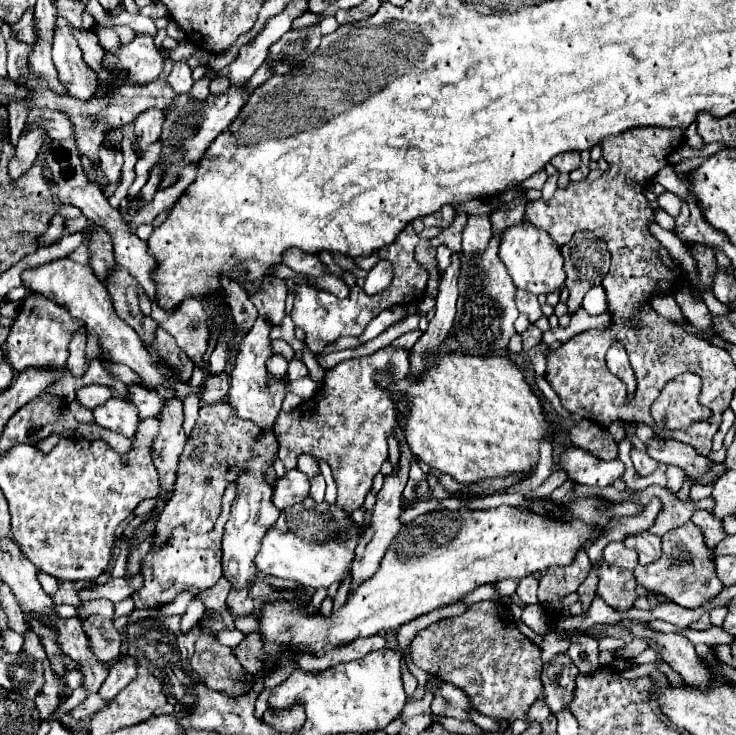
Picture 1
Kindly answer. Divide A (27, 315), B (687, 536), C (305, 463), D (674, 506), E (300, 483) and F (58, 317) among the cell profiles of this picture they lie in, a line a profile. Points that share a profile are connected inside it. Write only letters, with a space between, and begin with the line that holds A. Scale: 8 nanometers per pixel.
A F
B
C
D
E

